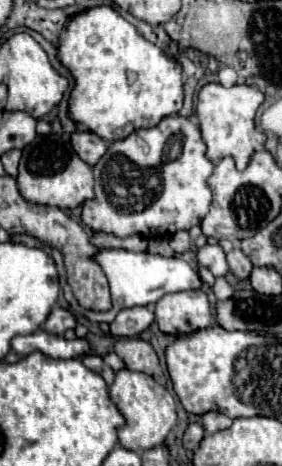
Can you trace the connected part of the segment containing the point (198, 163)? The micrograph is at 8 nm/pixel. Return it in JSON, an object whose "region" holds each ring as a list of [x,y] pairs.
{"region":[[[170,115],[170,117],[162,119],[156,127],[152,127],[152,129],[138,129],[132,135],[128,135],[126,139],[114,141],[108,147],[108,151],[102,155],[102,159],[94,165],[94,179],[96,179],[94,193],[96,193],[96,197],[92,201],[86,201],[84,203],[84,207],[82,207],[82,223],[86,227],[90,227],[92,231],[106,231],[106,233],[114,233],[118,237],[128,237],[128,235],[134,235],[134,233],[136,235],[142,235],[142,237],[170,237],[170,235],[174,235],[180,229],[190,229],[194,225],[200,225],[202,219],[206,217],[208,207],[212,203],[212,191],[208,187],[208,177],[212,175],[212,171],[214,171],[214,163],[208,161],[208,157],[206,157],[206,145],[202,141],[200,127],[196,123],[192,123],[190,119],[186,119],[186,117]]]}

